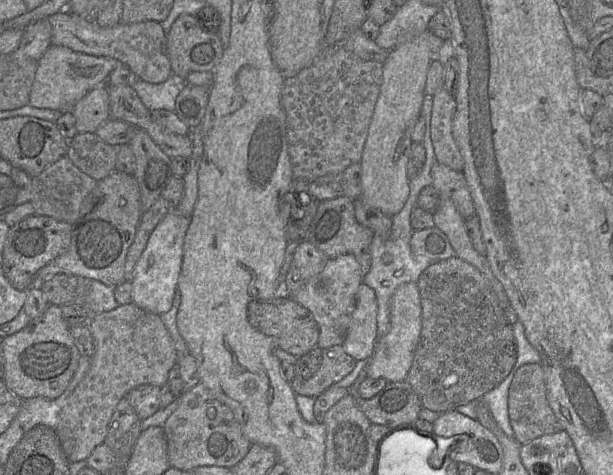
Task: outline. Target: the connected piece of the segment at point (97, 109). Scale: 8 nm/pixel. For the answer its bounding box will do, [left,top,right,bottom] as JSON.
[73,86,110,133]

